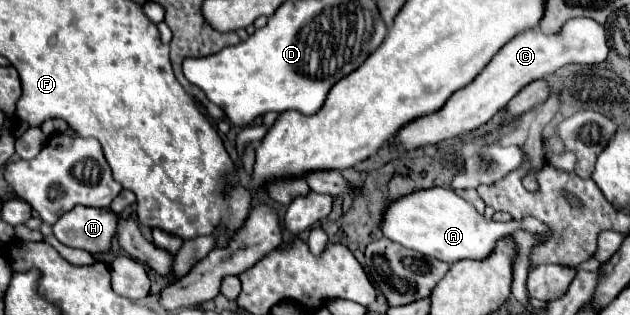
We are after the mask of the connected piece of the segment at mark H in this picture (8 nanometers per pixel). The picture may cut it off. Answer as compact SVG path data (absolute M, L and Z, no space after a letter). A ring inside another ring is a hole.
M76 206L60 217L52 226L52 231L62 244L98 256L110 250L116 236L116 224L118 214L110 208Z

